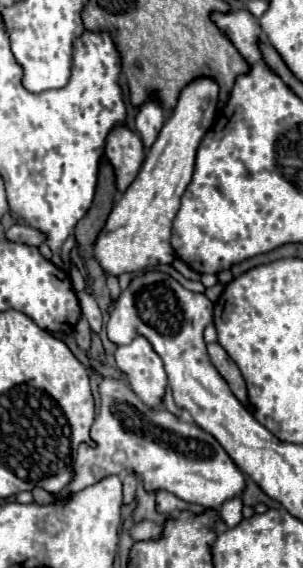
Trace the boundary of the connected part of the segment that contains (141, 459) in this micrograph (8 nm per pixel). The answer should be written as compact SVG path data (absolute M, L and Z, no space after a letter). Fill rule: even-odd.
M105 377L99 383L99 393L101 393L101 411L91 427L91 439L97 443L97 447L95 449L91 449L89 445L79 447L77 459L75 459L75 479L61 493L57 493L55 499L61 499L61 497L65 499L69 495L75 495L77 491L97 483L103 477L107 477L111 473L119 473L123 469L123 465L129 471L133 471L139 479L143 479L143 485L147 491L165 489L165 491L177 495L179 499L183 499L187 503L203 505L205 509L219 509L227 499L243 495L245 473L233 463L233 459L227 455L227 451L221 447L221 443L211 433L203 431L195 423L179 421L169 411L151 411L145 403L141 403L141 399L131 391L131 387L119 379ZM117 453L125 455L125 463L115 461Z

